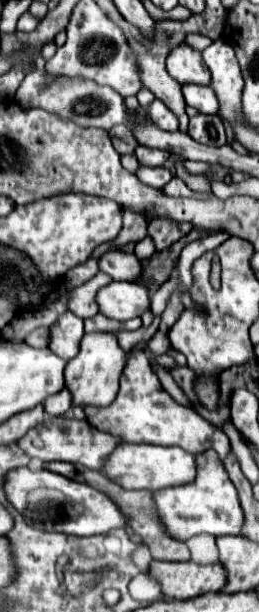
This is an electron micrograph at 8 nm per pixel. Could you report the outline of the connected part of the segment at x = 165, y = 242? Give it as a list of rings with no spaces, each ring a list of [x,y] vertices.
[[[159,217],[153,219],[149,225],[149,235],[155,239],[155,247],[157,251],[171,247],[175,241],[179,241],[183,235],[187,235],[193,229],[191,223],[183,223],[183,221],[173,221],[169,217]]]

